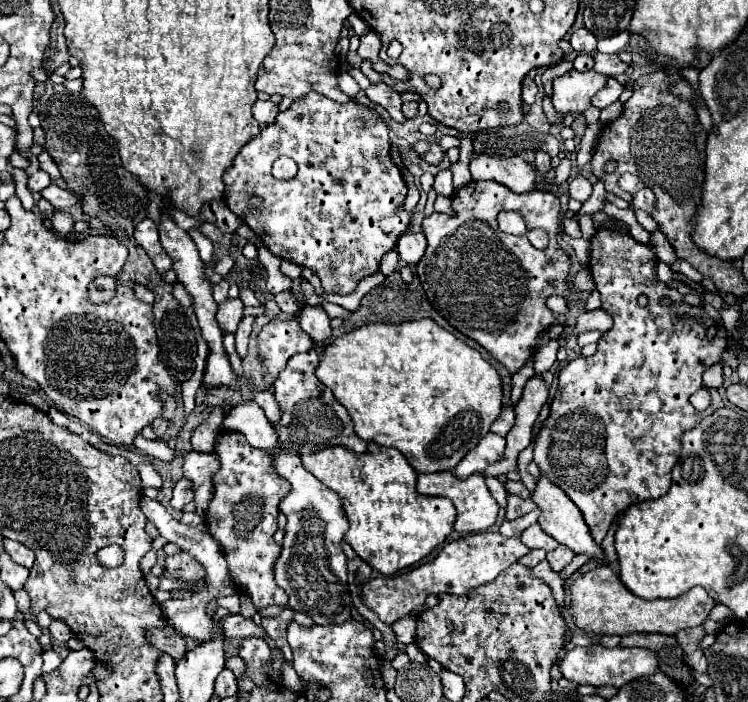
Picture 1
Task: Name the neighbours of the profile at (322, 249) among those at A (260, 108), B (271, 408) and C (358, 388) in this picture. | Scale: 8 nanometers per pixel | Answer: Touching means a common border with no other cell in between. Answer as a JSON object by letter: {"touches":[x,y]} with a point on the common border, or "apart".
{"A":{"touches":[273,121]},"B":"apart","C":"apart"}

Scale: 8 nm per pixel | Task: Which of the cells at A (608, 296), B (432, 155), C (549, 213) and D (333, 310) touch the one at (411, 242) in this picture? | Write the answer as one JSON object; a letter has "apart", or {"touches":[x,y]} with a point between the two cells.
{"A":"apart","B":"apart","C":{"touches":[425,247]},"D":"apart"}

